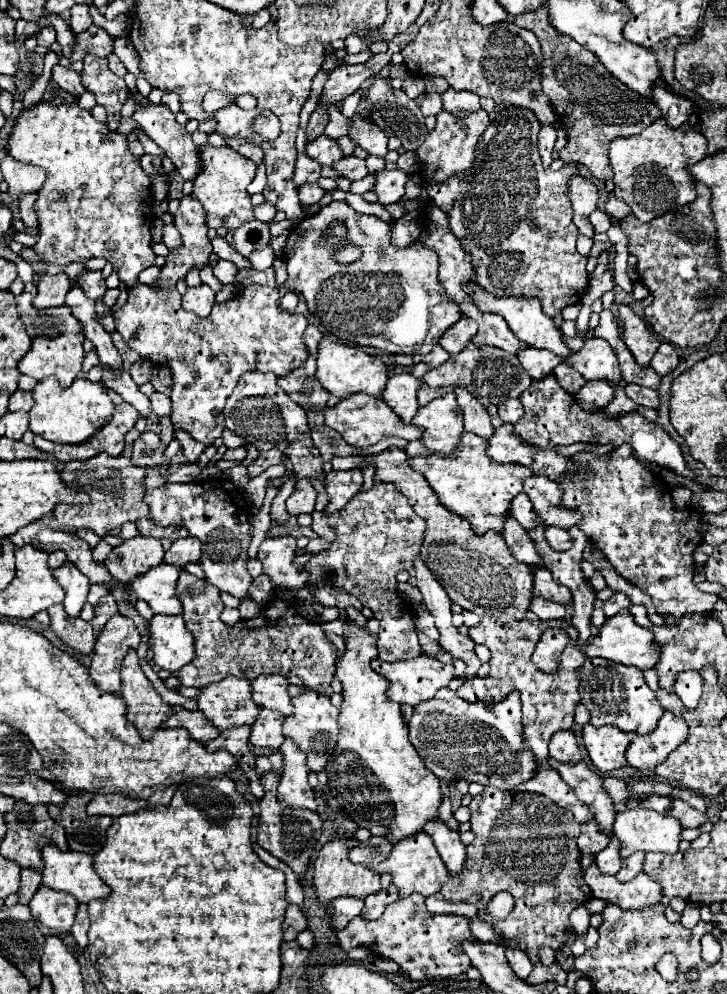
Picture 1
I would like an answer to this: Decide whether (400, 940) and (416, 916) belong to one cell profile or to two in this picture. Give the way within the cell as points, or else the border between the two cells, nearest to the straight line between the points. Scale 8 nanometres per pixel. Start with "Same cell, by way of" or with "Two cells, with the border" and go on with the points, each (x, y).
Same cell, by way of (408, 926)

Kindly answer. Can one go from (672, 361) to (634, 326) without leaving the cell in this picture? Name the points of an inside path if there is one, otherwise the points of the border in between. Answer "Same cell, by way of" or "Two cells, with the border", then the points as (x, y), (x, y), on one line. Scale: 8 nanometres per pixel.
Two cells, with the border (650, 367), (651, 361), (653, 360), (654, 354), (658, 351), (661, 341)

